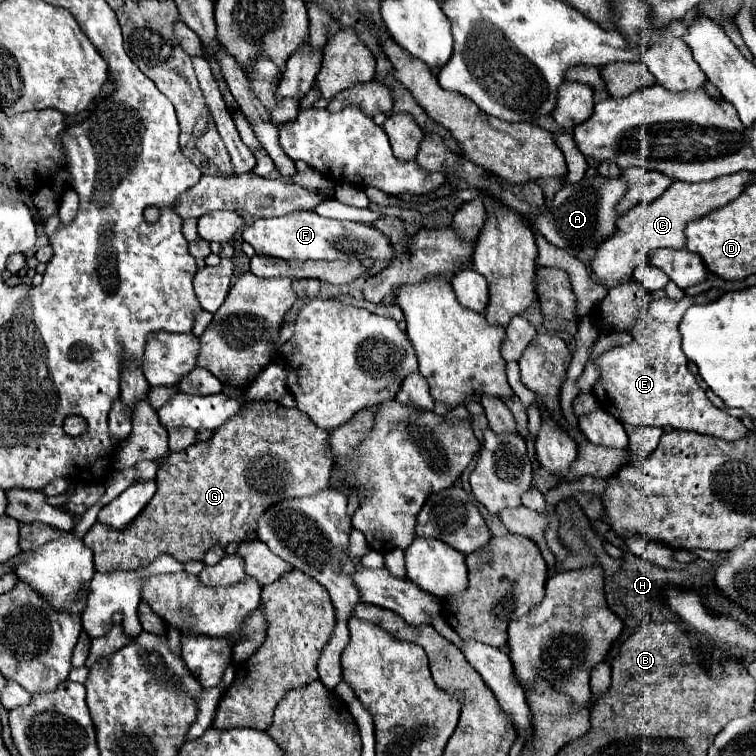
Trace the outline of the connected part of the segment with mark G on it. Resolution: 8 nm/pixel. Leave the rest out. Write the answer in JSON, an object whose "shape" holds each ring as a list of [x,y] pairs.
{"shape":[[[267,401],[245,405],[245,409],[221,425],[211,439],[195,443],[179,453],[169,453],[167,463],[163,463],[157,471],[155,497],[125,529],[95,523],[87,531],[83,543],[95,553],[95,569],[101,573],[117,569],[135,571],[153,563],[161,553],[175,557],[179,563],[203,561],[211,547],[227,547],[233,541],[243,541],[257,529],[257,519],[271,505],[285,499],[317,495],[319,491],[331,487],[331,455],[327,435],[327,431],[319,429],[299,409],[287,409],[279,403],[269,405]]]}

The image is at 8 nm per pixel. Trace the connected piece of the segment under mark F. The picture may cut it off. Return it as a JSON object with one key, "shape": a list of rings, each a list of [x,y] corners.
{"shape":[[[295,211],[289,215],[281,215],[281,217],[271,217],[271,219],[257,219],[253,225],[243,229],[243,241],[247,241],[257,255],[269,255],[269,257],[277,257],[277,259],[287,259],[287,261],[307,261],[307,259],[325,259],[325,261],[335,261],[335,259],[343,259],[343,261],[351,261],[351,259],[367,259],[371,257],[373,261],[391,261],[395,255],[395,249],[391,245],[391,241],[377,231],[371,225],[363,225],[363,223],[353,223],[353,221],[339,221],[339,219],[327,219],[317,215],[315,211]]]}

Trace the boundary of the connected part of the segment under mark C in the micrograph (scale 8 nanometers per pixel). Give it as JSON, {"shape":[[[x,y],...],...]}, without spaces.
{"shape":[[[745,173],[727,175],[721,179],[713,179],[709,183],[683,183],[673,181],[669,189],[657,197],[657,201],[643,203],[621,215],[617,221],[615,233],[609,237],[609,241],[603,241],[597,247],[597,253],[591,259],[591,269],[599,279],[605,281],[621,281],[629,279],[633,275],[633,269],[647,261],[649,253],[661,247],[669,249],[683,249],[685,247],[685,225],[693,219],[703,217],[705,213],[711,213],[713,209],[719,209],[733,199],[739,197],[743,187],[751,181],[751,177],[745,177]]]}

